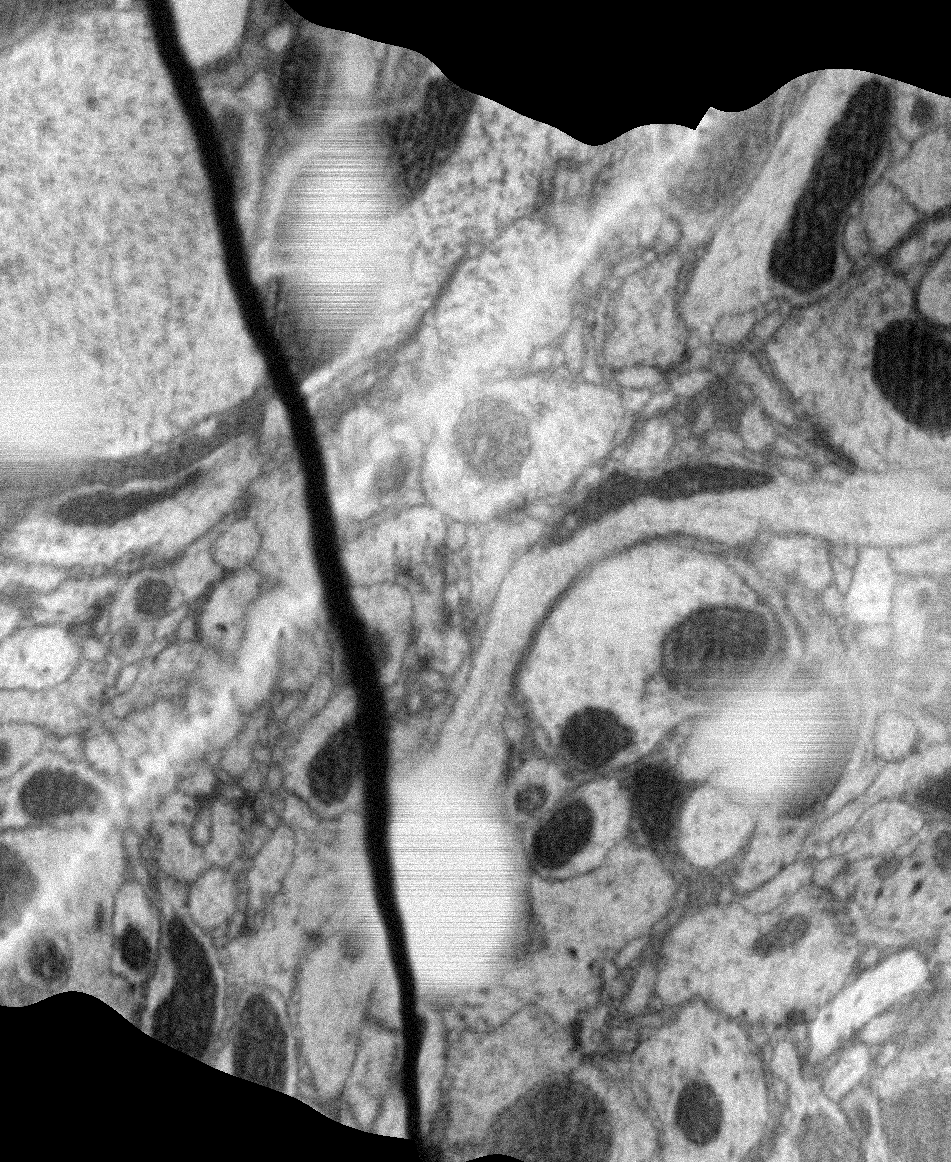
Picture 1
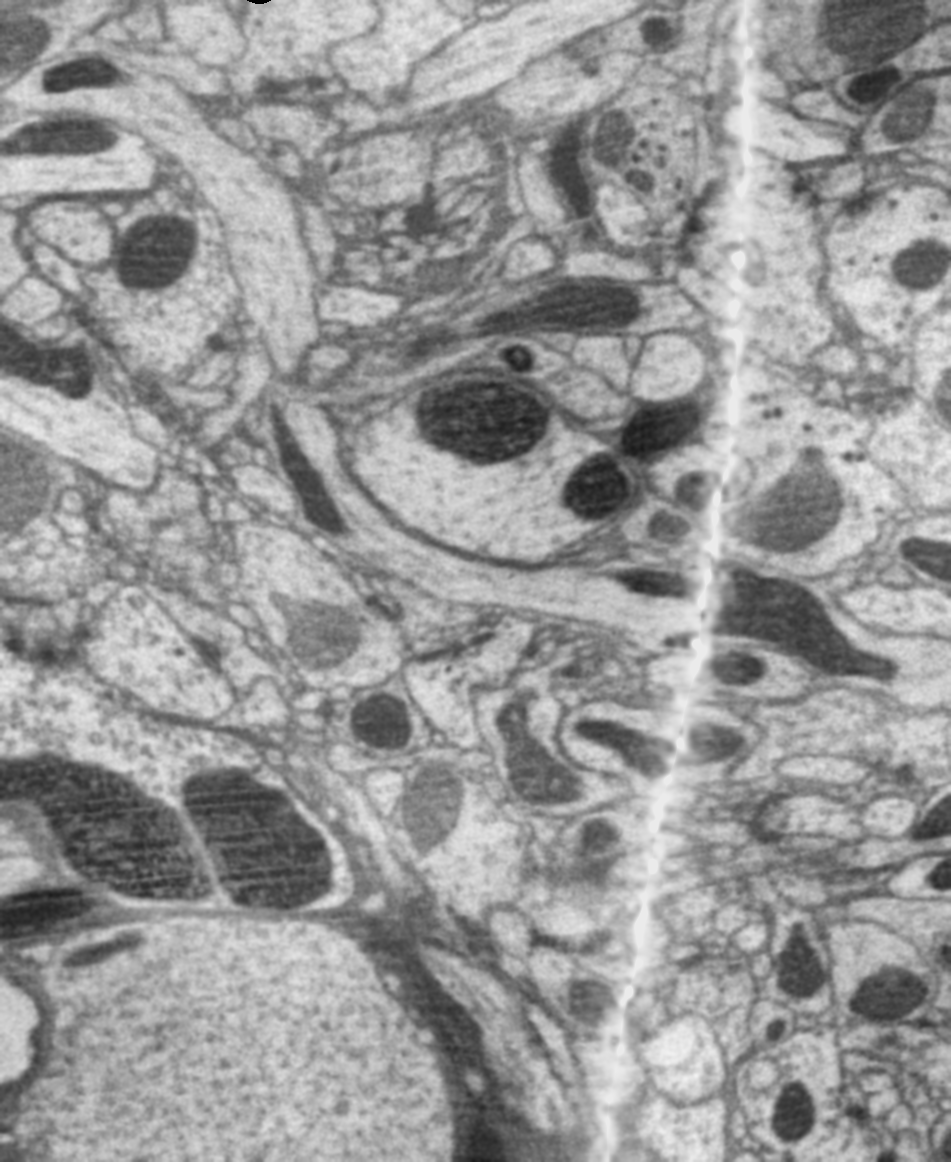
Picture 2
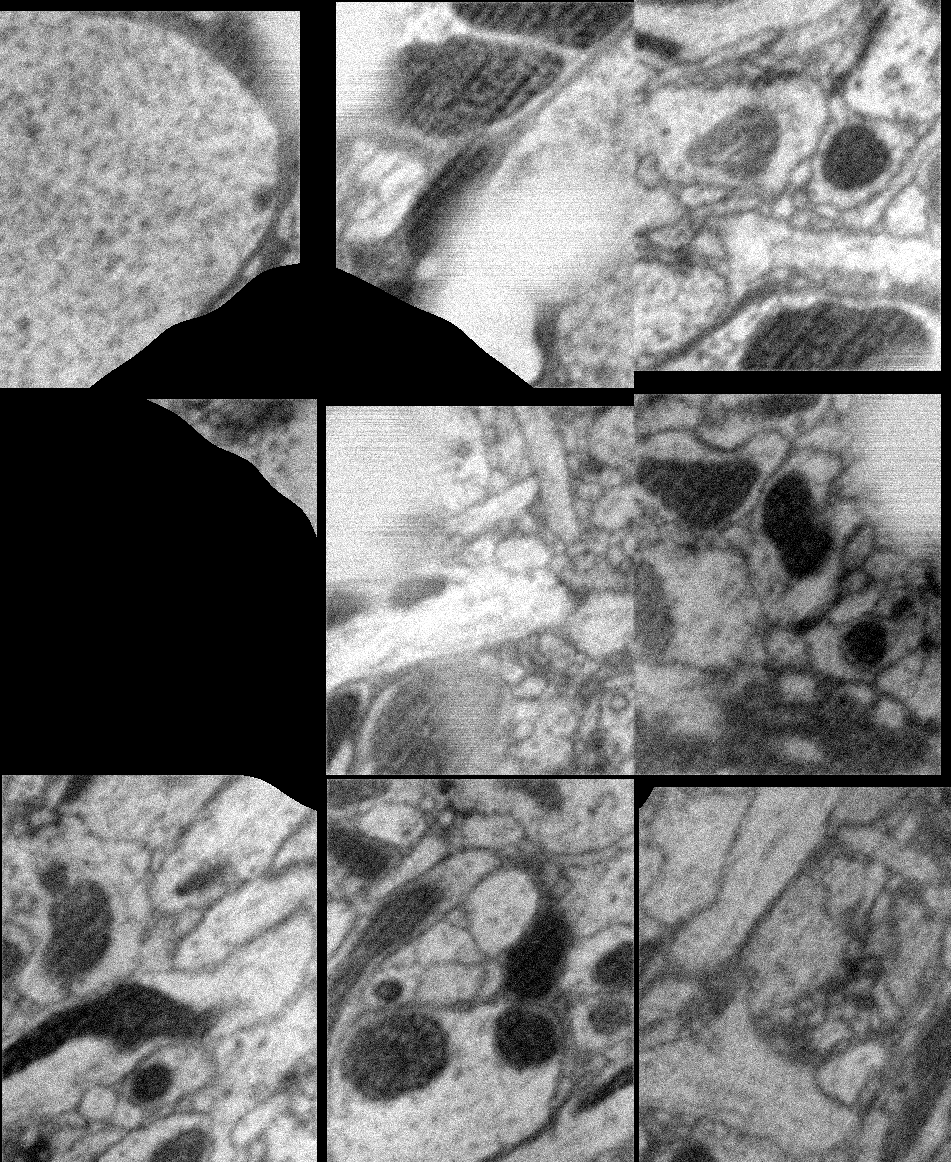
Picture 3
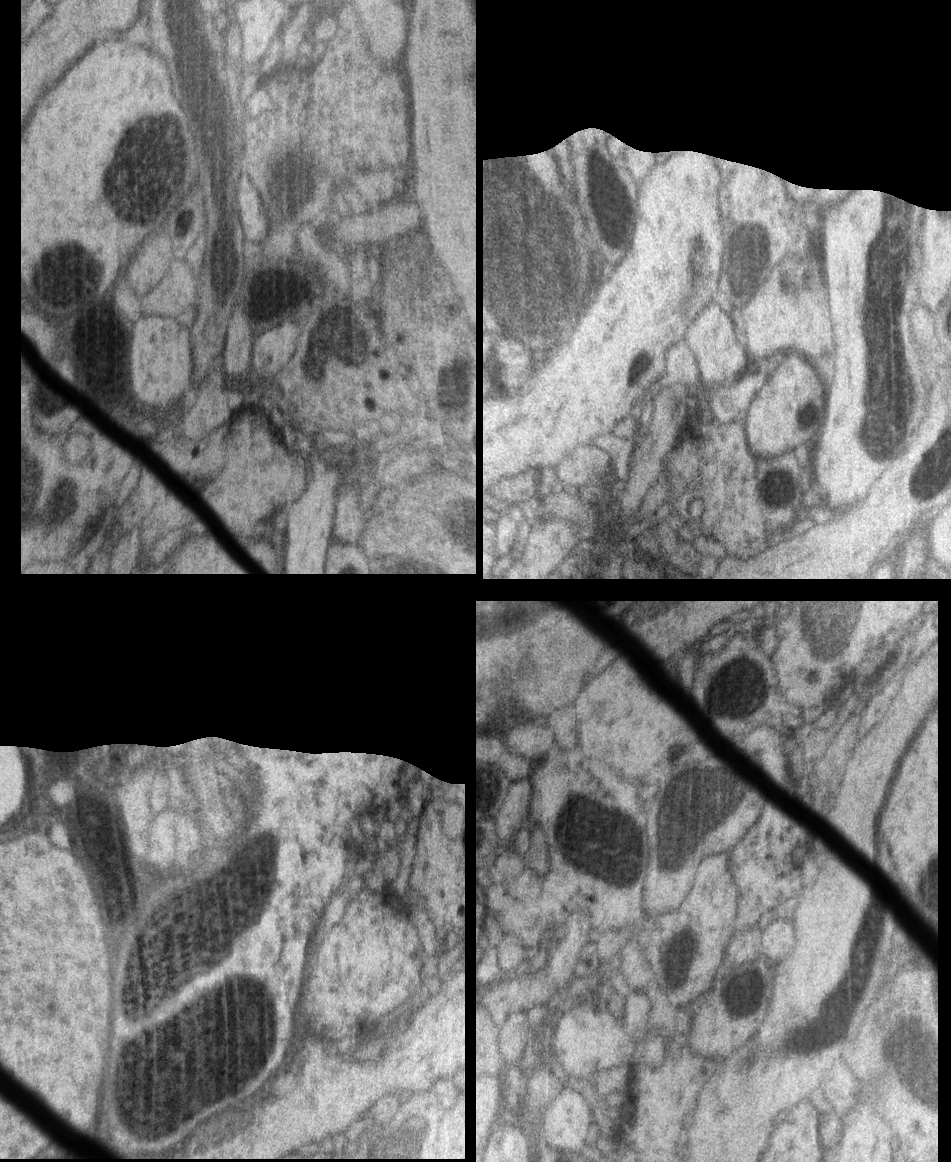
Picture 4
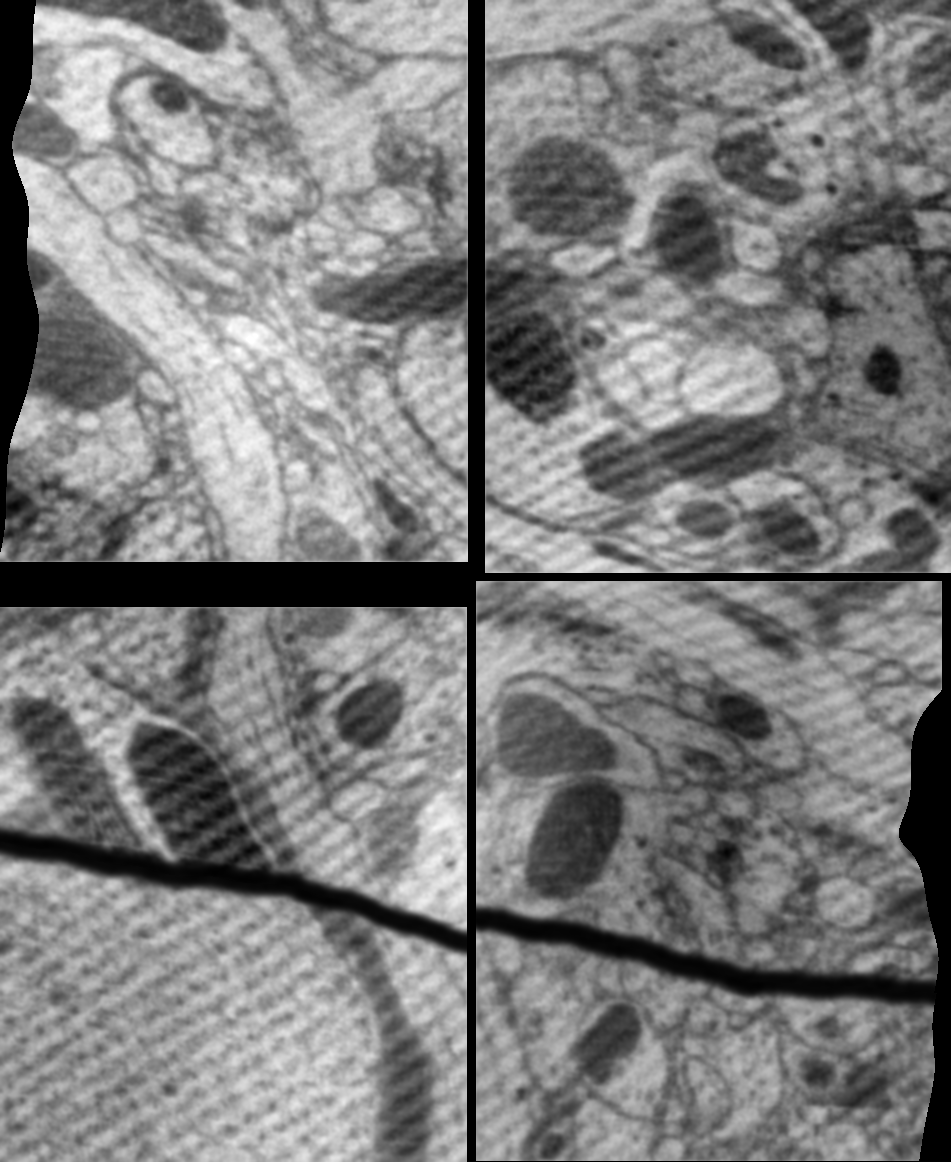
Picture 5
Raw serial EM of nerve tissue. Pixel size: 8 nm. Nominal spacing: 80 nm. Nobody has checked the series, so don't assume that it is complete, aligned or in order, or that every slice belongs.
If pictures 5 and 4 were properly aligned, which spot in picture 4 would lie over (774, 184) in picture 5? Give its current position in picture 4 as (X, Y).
(323, 367)

